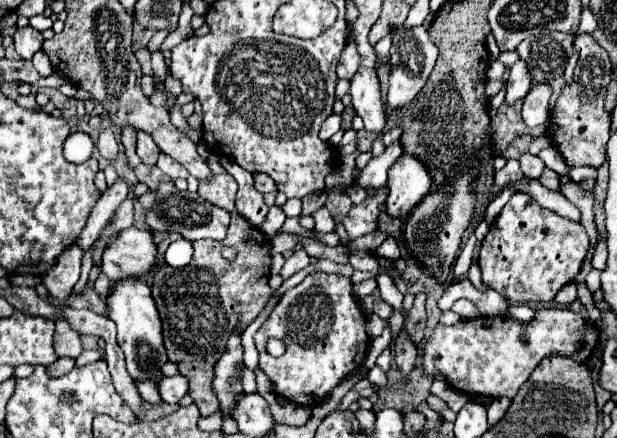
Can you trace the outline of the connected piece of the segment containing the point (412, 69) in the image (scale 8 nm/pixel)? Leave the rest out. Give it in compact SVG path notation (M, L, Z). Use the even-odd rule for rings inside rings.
M419 26L419 28L411 28L405 32L397 32L393 36L393 46L391 46L391 74L389 74L389 96L387 96L387 106L391 110L399 110L409 106L415 96L419 94L419 90L425 86L429 74L433 72L435 66L435 56L437 56L437 46L431 42L427 28Z

